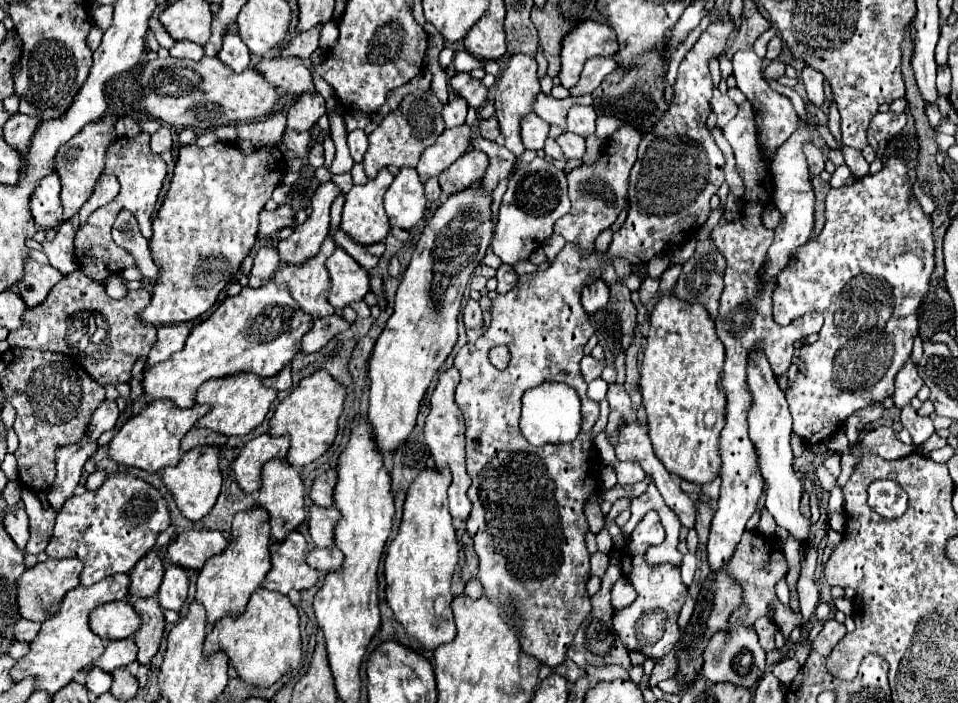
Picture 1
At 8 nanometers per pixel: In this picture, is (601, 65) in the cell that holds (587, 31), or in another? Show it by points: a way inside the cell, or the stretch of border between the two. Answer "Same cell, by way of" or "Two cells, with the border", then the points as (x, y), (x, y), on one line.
Two cells, with the border (569, 89), (578, 84), (584, 64), (589, 59), (593, 59), (596, 56), (617, 54)

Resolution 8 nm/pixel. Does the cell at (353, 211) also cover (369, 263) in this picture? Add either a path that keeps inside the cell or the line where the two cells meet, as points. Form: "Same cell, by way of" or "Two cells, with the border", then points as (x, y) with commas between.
Two cells, with the border (345, 195), (345, 202), (342, 206), (341, 211), (342, 230), (350, 234), (350, 236), (360, 244), (375, 244), (384, 241)

